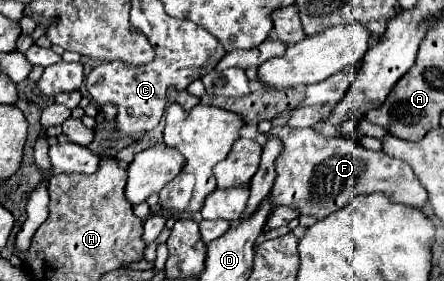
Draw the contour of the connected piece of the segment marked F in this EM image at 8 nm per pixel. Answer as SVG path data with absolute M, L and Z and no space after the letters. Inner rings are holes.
M277 126L267 132L267 140L281 140L283 148L275 158L275 182L269 194L271 206L289 206L299 216L313 216L323 220L325 216L345 208L351 198L359 194L385 194L395 204L423 208L427 192L419 184L411 168L385 152L365 150L351 138L325 138L315 128L289 128Z

